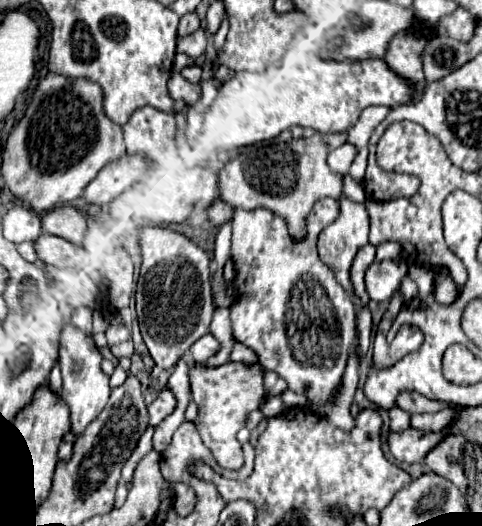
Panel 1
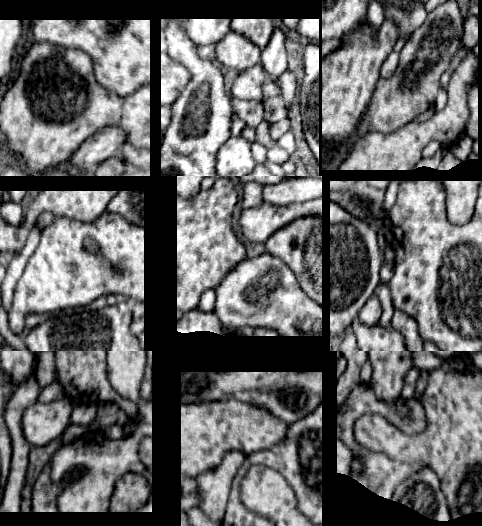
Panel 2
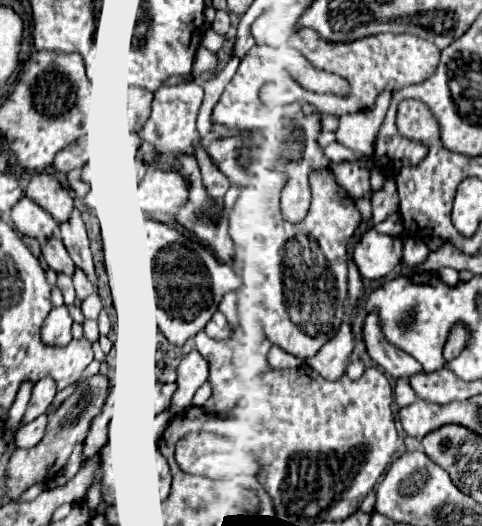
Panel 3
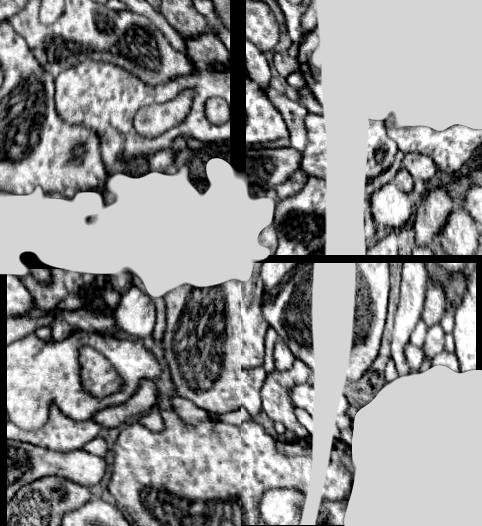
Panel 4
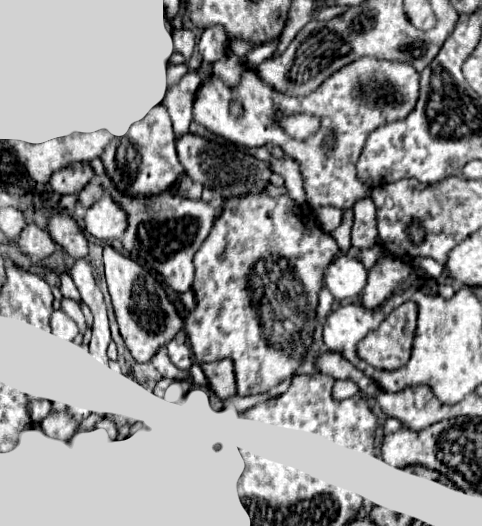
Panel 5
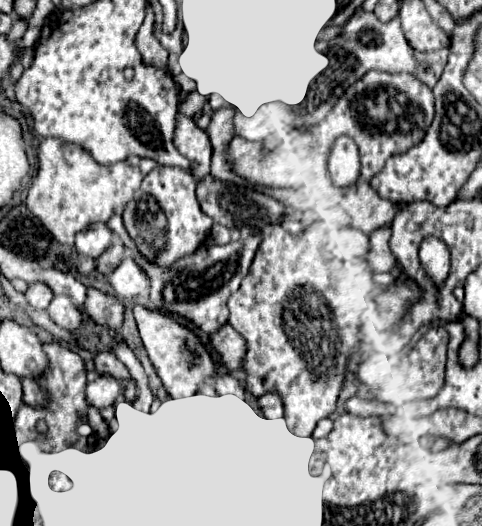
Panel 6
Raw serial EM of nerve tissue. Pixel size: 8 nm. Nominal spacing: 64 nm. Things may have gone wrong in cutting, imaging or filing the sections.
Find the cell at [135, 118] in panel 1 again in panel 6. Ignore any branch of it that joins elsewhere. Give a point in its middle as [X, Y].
[167, 189]

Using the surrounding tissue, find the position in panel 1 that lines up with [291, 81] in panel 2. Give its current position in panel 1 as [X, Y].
[125, 271]

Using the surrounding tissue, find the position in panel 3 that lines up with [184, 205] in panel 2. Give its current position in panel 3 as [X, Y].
[338, 397]

